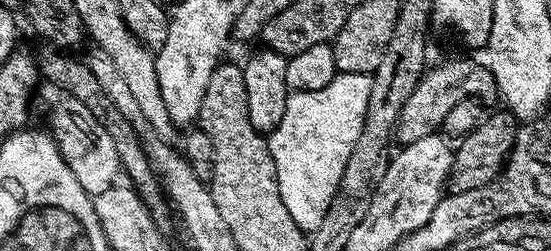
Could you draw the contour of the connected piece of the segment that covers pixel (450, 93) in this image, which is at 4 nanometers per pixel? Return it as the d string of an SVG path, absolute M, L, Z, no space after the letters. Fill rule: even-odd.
M469 58L449 60L435 67L433 65L422 73L411 97L403 104L394 128L394 139L400 145L419 142L422 138L434 135L445 123L448 111L458 102L479 100L486 108L494 107L500 99L497 83L486 63Z

